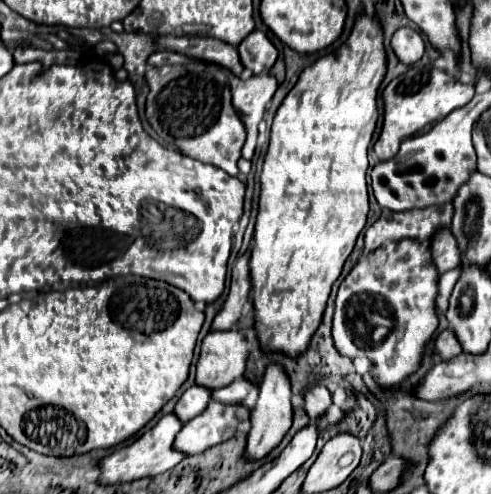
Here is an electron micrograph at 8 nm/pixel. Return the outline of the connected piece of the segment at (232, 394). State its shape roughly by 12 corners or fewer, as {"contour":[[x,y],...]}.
{"contour":[[235,379],[229,387],[211,393],[213,401],[243,405],[251,383]]}

